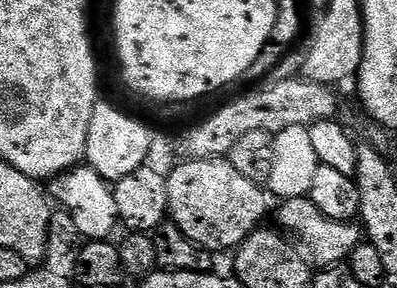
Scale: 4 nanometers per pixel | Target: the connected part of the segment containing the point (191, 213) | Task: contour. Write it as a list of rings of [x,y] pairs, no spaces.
[[[194,158],[184,160],[171,171],[167,171],[168,179],[168,213],[170,220],[178,227],[194,244],[198,244],[203,250],[219,252],[219,250],[235,251],[242,245],[255,230],[261,229],[264,217],[268,214],[268,202],[270,194],[261,183],[254,180],[246,180],[238,168],[223,158]]]

